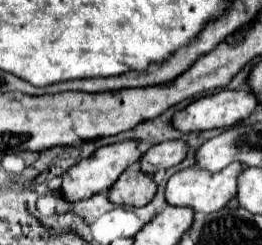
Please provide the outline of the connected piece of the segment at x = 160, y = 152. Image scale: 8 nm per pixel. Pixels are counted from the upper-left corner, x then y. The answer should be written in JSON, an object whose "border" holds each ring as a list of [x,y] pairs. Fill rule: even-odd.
{"border":[[[165,141],[159,145],[153,145],[143,153],[139,159],[139,167],[143,173],[155,173],[159,169],[169,169],[173,165],[179,165],[185,159],[185,143],[183,141]]]}

